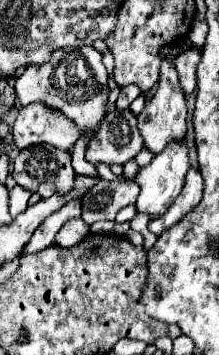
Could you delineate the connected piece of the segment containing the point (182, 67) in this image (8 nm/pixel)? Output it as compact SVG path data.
M191 48L187 52L181 52L175 60L175 68L179 74L179 84L185 96L189 96L195 88L197 88L197 78L195 78L195 68L197 68L197 60L201 58L201 50L199 48Z

